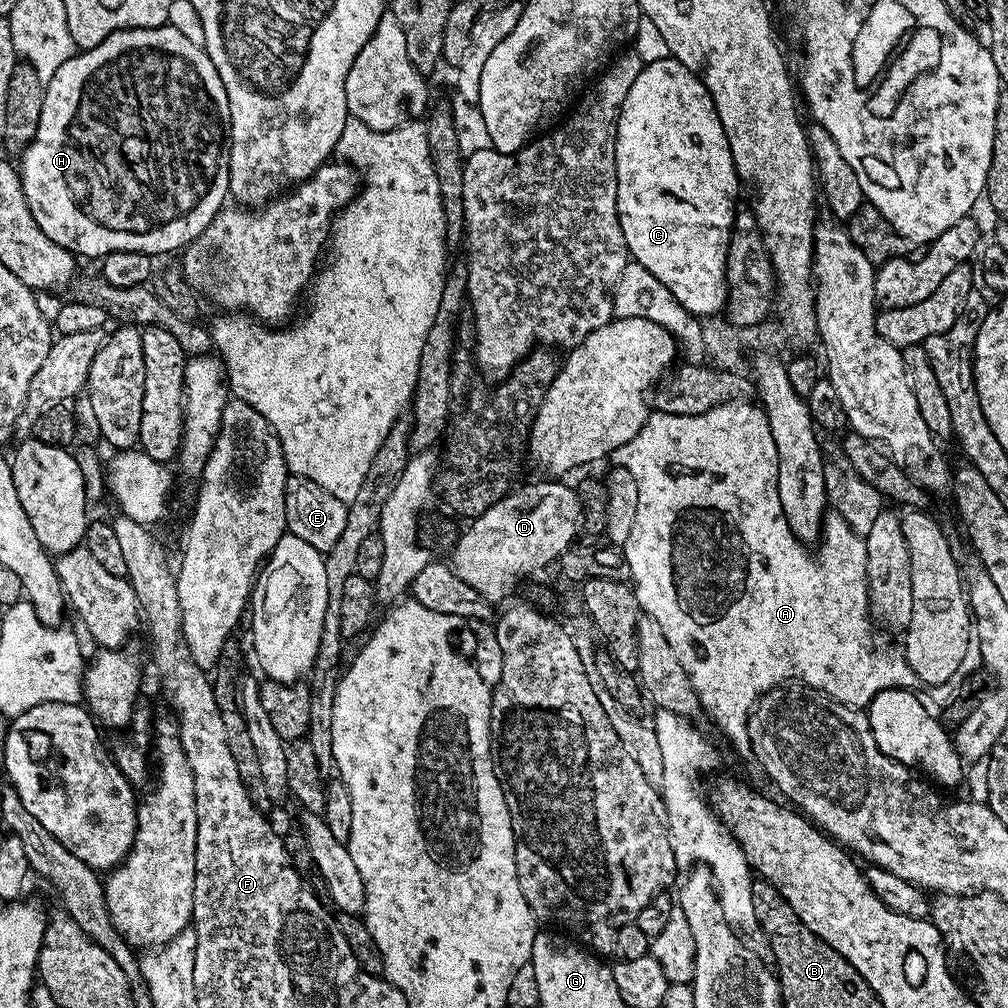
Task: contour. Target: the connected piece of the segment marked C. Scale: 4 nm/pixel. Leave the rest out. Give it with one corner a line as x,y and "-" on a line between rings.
659,60
646,64
634,78
634,86
630,86
630,94
622,102
622,110
618,118
618,130
616,131
616,177
618,178
618,194
616,205
618,206
618,222
622,226
622,238
626,238
628,255
644,271
654,274
666,290
683,308
694,318
712,316
715,312
723,313
728,303
728,287
726,286
726,258
728,247
732,241
732,223
736,221
738,205
736,195
742,189
740,175
736,173
734,158
730,154
730,142
726,138
726,130
722,130
722,122
718,118
718,110
714,106
714,98
710,98
710,90
692,71
682,62
673,60

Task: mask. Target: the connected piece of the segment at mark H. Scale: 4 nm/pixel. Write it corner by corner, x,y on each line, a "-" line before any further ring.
168,23
160,28
127,28
110,34
98,46
77,51
75,56
62,62
54,78
47,81
42,102
42,118
38,118
36,137
18,160
20,181
26,194
26,202
30,206
30,214
34,214
34,222
42,226
42,234
46,234
50,242
80,258
103,258
114,250
144,252
153,258
159,257
159,252
179,253
208,229
212,219
229,199
229,137
226,135
229,128
230,102
226,98
226,86
222,86
222,78
218,78
218,70
214,70
214,62
210,62
203,48
194,46
194,42
189,42
179,30
174,30

